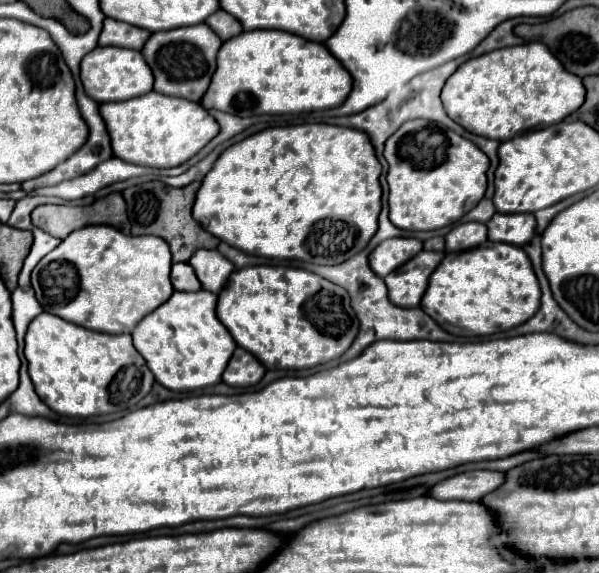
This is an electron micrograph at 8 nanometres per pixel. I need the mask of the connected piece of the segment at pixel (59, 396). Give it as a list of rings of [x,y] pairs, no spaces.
[[[41,313],[37,315],[25,335],[25,357],[29,361],[29,375],[35,385],[37,395],[59,415],[67,417],[91,417],[107,413],[127,413],[133,411],[139,401],[151,391],[153,373],[147,369],[145,359],[135,349],[131,335],[109,335],[95,333],[85,327],[63,321],[57,315]]]

